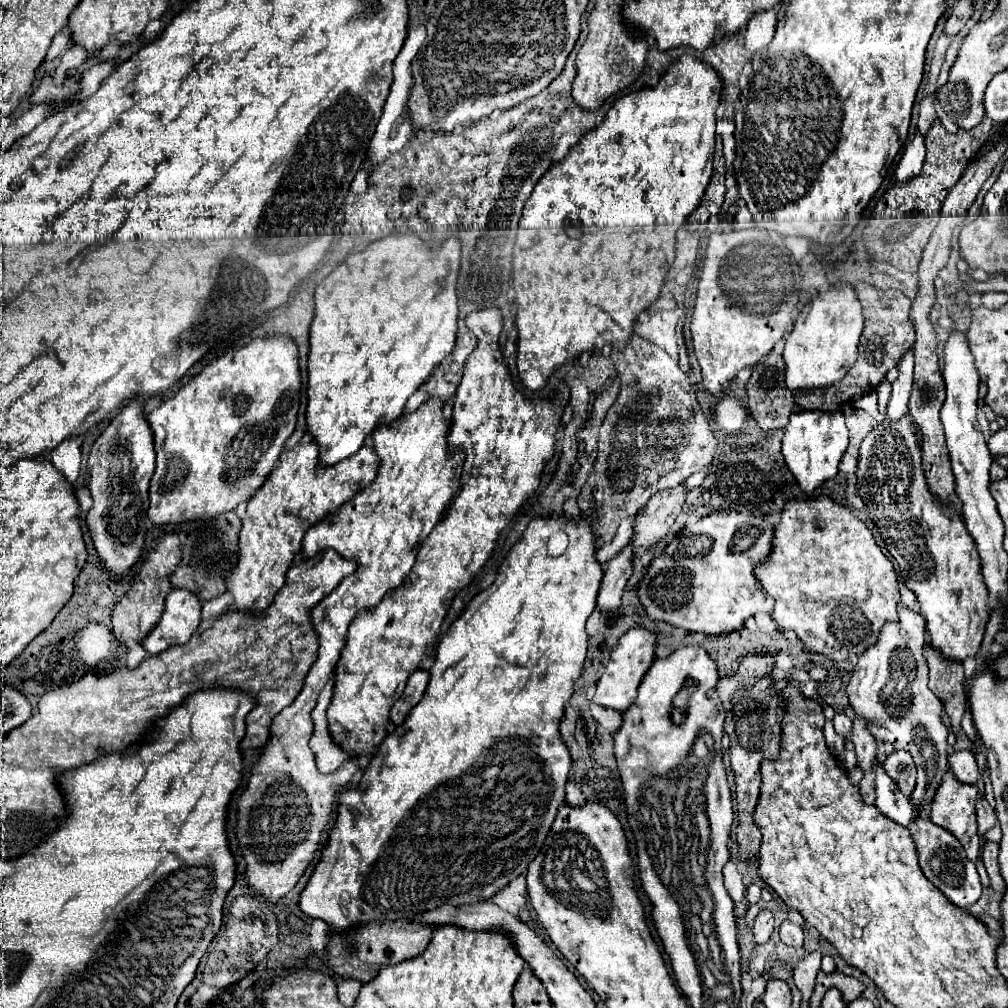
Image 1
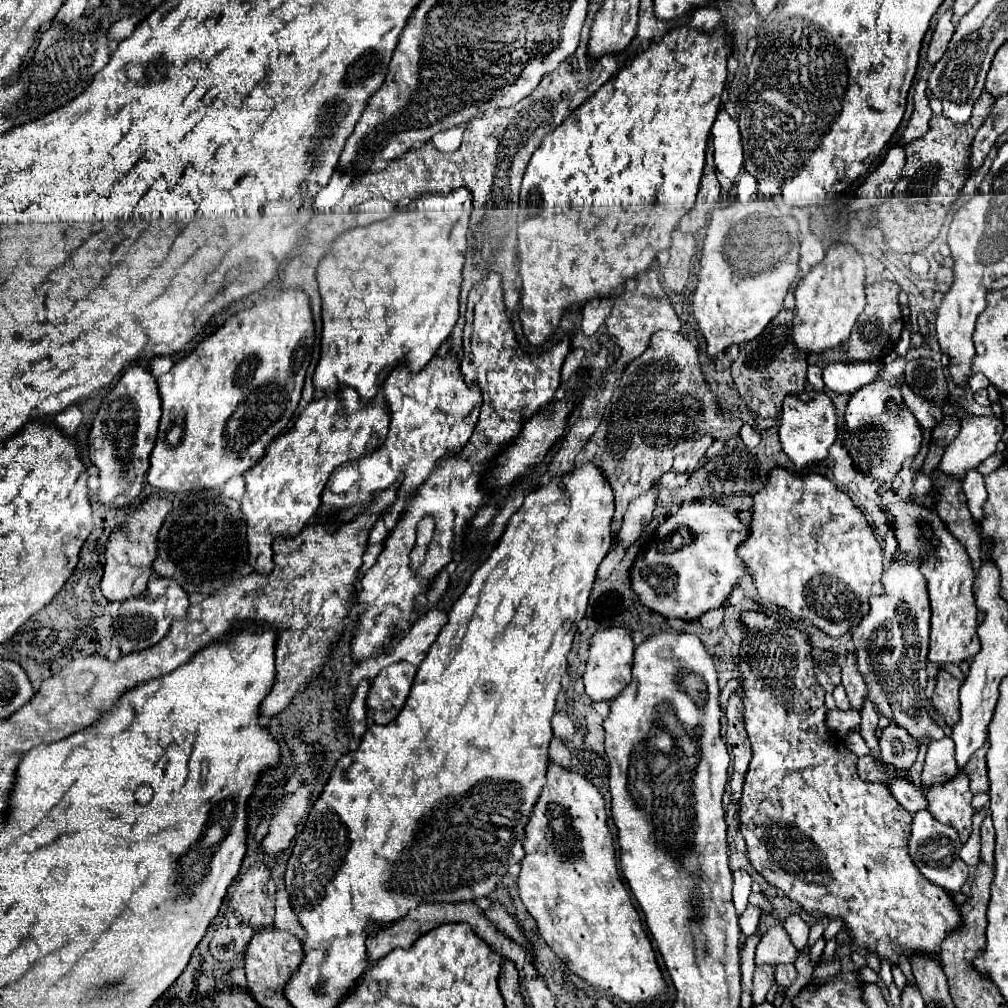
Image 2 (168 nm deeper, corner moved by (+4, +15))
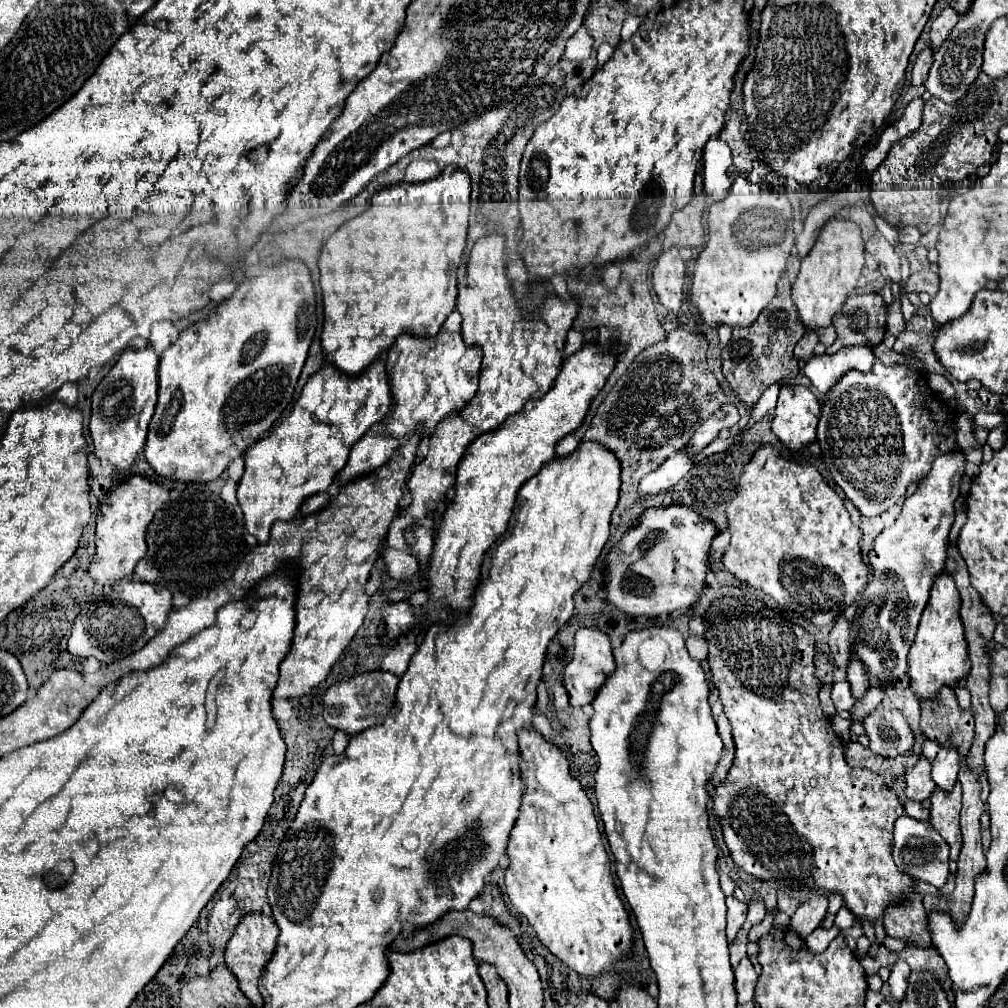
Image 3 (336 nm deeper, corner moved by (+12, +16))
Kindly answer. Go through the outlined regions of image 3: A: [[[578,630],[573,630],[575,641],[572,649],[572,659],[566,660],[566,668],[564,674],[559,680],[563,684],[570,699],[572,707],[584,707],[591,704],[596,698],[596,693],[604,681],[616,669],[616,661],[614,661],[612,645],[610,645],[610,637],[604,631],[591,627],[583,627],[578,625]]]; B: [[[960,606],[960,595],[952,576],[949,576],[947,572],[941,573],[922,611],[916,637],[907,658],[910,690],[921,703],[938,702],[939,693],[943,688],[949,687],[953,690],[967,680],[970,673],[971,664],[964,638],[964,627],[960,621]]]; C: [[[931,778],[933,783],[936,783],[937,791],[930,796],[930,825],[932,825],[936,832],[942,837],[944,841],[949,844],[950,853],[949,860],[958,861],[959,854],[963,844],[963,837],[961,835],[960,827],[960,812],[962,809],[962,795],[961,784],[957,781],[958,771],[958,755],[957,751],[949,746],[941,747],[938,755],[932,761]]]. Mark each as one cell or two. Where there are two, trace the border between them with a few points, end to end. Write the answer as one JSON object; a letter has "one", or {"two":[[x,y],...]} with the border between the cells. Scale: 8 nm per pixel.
{"A":"one","B":"one","C":{"two":[[957,781],[952,790],[947,794],[943,794],[939,790],[937,791]]}}

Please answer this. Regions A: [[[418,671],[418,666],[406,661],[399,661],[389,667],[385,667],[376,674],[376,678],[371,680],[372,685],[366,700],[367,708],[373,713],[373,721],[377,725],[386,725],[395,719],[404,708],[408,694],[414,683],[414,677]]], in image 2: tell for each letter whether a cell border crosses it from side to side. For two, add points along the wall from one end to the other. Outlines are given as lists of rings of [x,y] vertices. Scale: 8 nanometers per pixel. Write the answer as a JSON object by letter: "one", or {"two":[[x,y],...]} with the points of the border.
{"A":"one"}

